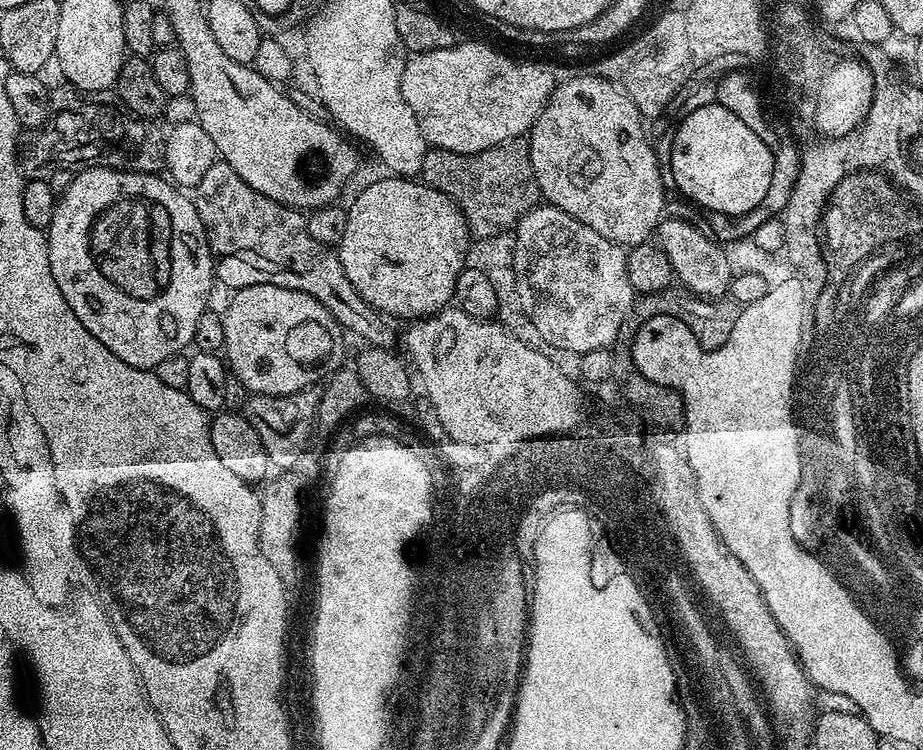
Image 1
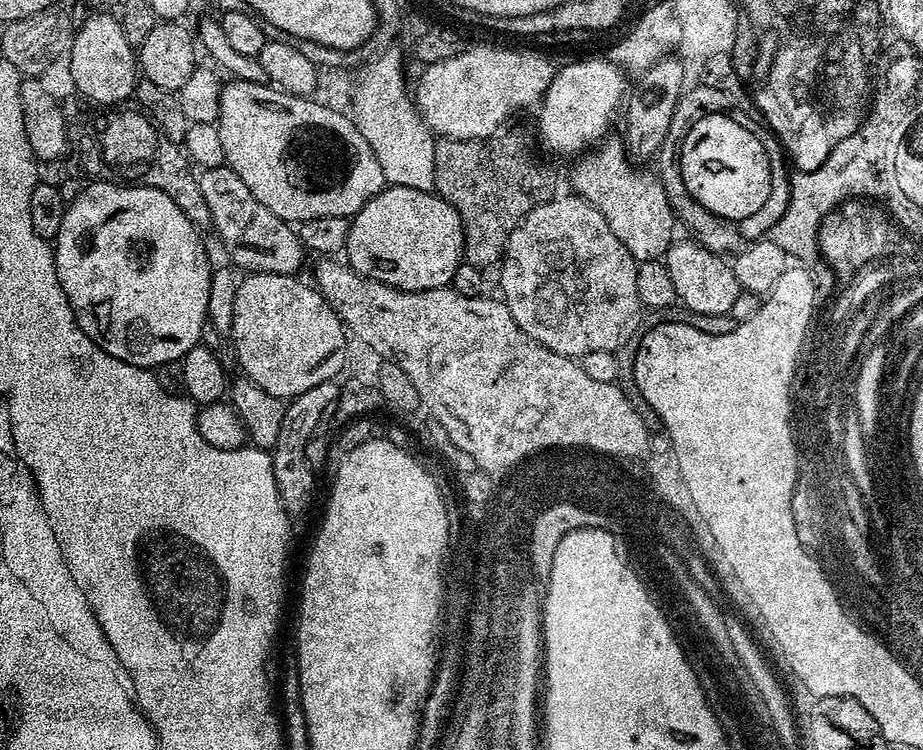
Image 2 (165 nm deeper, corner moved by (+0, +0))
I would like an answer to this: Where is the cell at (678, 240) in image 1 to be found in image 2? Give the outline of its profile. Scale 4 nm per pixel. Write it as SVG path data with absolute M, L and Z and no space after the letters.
M683 239L675 241L664 257L679 303L700 314L722 316L731 313L734 301L742 290L731 263L719 253L708 251L691 239Z

